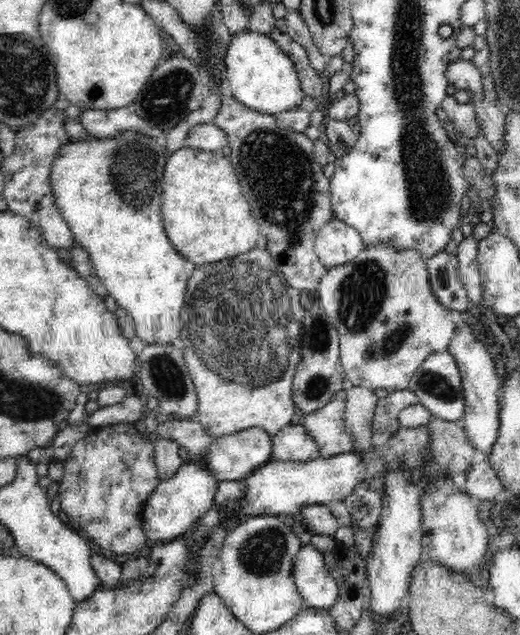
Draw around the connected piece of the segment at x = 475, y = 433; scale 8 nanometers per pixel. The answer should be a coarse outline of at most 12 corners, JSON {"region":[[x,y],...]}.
{"region":[[464,322],[448,352],[461,371],[463,428],[490,455],[501,427],[492,357]]}

